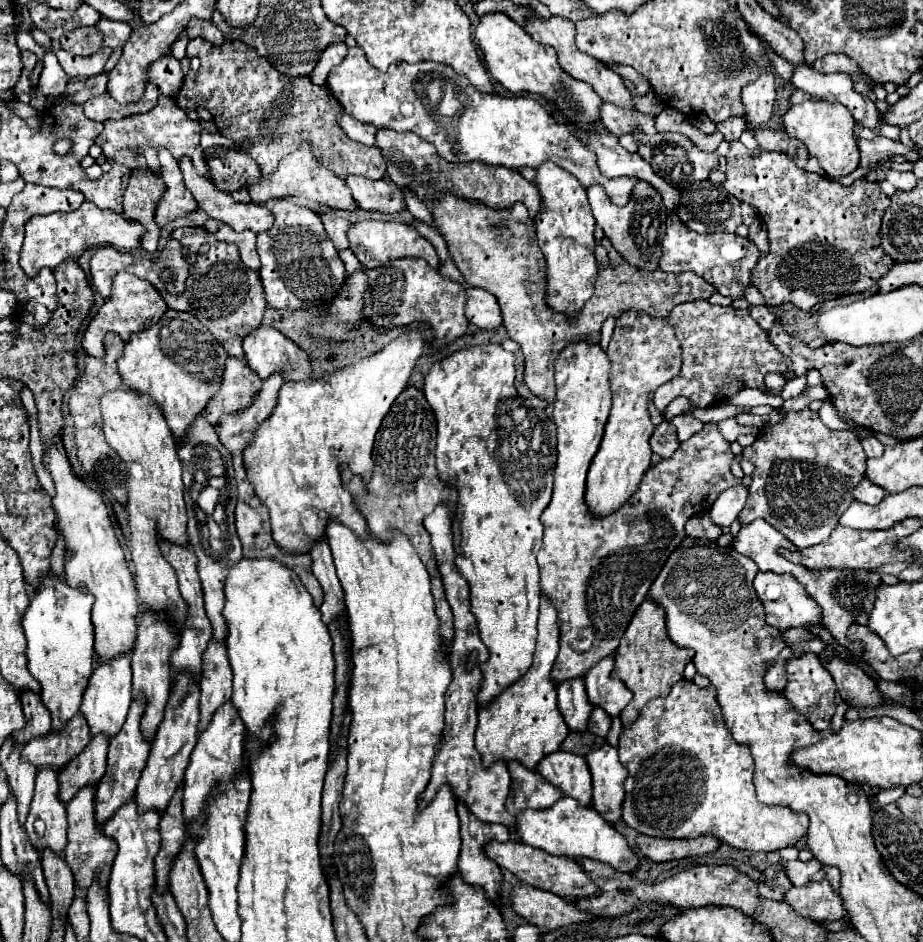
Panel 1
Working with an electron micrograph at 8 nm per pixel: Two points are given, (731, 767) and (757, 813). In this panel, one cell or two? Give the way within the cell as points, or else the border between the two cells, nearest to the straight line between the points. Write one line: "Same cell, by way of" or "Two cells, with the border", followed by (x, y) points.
Same cell, by way of (734, 794)

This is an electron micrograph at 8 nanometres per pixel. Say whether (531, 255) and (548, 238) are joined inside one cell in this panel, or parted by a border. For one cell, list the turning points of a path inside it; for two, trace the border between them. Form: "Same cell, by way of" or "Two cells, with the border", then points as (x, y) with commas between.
Two cells, with the border (534, 219), (535, 230), (537, 231), (536, 239), (538, 240), (541, 252), (545, 255), (546, 303), (551, 306)

